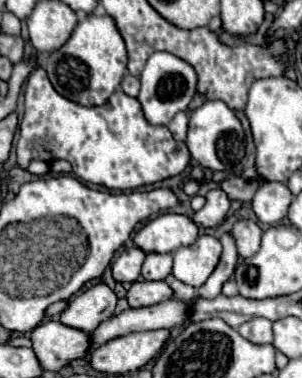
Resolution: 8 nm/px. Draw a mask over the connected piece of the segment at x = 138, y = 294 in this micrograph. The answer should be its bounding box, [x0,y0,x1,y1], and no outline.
[127,281,173,309]

